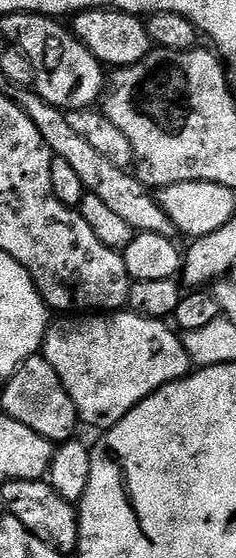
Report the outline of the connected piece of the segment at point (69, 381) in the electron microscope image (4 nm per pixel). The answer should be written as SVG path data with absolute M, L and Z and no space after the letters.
M116 311L114 313L105 313L102 315L75 315L70 319L56 320L51 328L47 330L47 337L43 341L41 356L50 363L53 367L53 371L57 371L57 375L61 379L65 391L69 391L69 395L73 399L73 403L79 412L80 422L82 422L84 426L92 425L93 428L99 429L98 431L112 429L118 421L125 419L125 415L129 415L129 411L133 407L137 407L137 403L141 403L141 399L145 399L153 391L165 387L169 382L187 376L187 374L192 372L193 369L189 355L183 346L182 336L180 336L180 334L176 332L166 320L153 317L142 317L142 315L134 311Z

